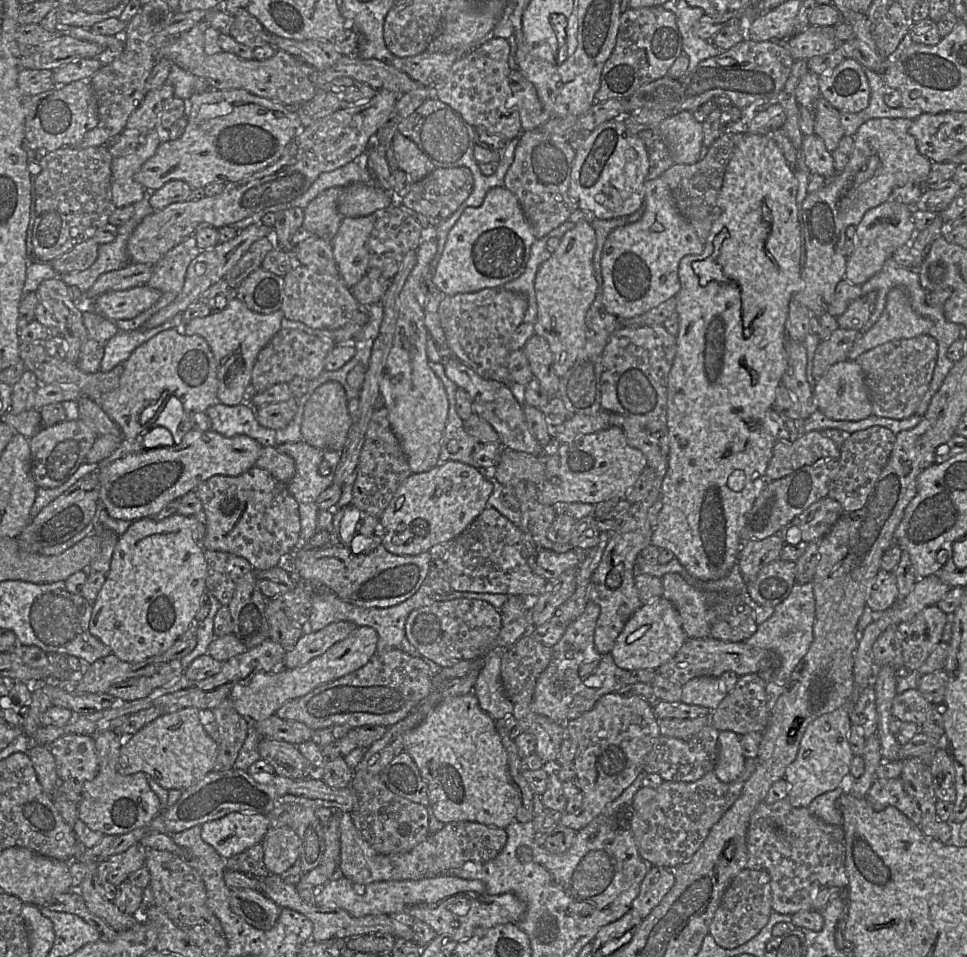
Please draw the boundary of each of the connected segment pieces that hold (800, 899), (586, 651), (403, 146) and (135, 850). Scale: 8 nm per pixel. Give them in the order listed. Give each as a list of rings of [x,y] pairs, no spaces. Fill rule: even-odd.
[[[787,798],[773,804],[760,803],[753,811],[746,836],[748,860],[746,868],[767,871],[771,879],[772,910],[793,915],[813,910],[813,895],[823,886],[836,886],[846,890],[849,878],[845,870],[845,832],[842,826],[824,822],[808,807],[793,807]]]
[[[588,601],[583,613],[571,623],[561,639],[551,647],[548,666],[540,675],[531,703],[531,709],[565,726],[570,720],[592,709],[597,700],[608,693],[616,692],[622,685],[624,669],[618,667],[610,653],[601,654],[594,644],[594,630],[600,607]],[[583,663],[596,663],[596,668],[586,677],[579,675]]]
[[[398,130],[392,138],[391,146],[398,168],[404,171],[413,183],[422,180],[436,168],[418,146]]]
[[[137,843],[122,853],[110,856],[108,881],[118,887],[131,873],[145,865],[147,850],[145,846]]]

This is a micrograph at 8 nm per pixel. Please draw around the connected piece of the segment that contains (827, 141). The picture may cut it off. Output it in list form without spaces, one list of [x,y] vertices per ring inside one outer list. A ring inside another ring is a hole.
[[[820,95],[814,107],[814,134],[833,152],[845,136],[840,112]]]

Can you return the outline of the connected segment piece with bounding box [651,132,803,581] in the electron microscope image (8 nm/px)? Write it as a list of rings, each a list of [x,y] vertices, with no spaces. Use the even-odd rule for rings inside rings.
[[[744,133],[738,143],[724,175],[723,185],[717,198],[717,206],[721,210],[719,217],[713,222],[704,250],[698,255],[686,255],[679,263],[678,277],[681,289],[675,296],[676,312],[679,315],[679,332],[677,334],[677,349],[667,386],[667,428],[669,454],[667,471],[662,481],[660,500],[662,508],[658,522],[653,529],[651,544],[661,549],[672,551],[686,571],[693,577],[703,580],[718,580],[729,574],[737,564],[741,549],[740,533],[747,515],[751,511],[761,491],[756,490],[755,479],[763,478],[773,455],[776,438],[767,428],[767,413],[775,408],[777,388],[782,383],[782,376],[787,365],[785,323],[789,313],[789,305],[793,296],[803,288],[800,266],[800,224],[799,210],[796,202],[798,180],[794,169],[786,161],[781,149],[771,135]],[[721,248],[717,262],[722,267],[725,280],[711,281],[706,286],[699,285],[698,276],[692,269],[694,261],[701,261],[713,253],[713,249]]]

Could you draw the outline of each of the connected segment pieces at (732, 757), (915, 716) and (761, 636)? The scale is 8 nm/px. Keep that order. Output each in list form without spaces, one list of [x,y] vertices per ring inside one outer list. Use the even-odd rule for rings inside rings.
[[[719,731],[717,759],[714,773],[724,783],[738,779],[744,770],[745,757],[742,753],[740,736],[732,731]]]
[[[909,689],[894,698],[891,713],[902,722],[913,722],[920,727],[929,717],[933,707],[934,704],[918,689]]]
[[[795,583],[789,596],[774,607],[773,615],[758,625],[757,631],[745,642],[754,647],[773,651],[779,658],[779,665],[772,671],[764,671],[760,675],[766,682],[772,681],[780,685],[786,685],[791,673],[807,654],[813,639],[813,626],[816,615],[816,603],[813,591],[813,583]]]

